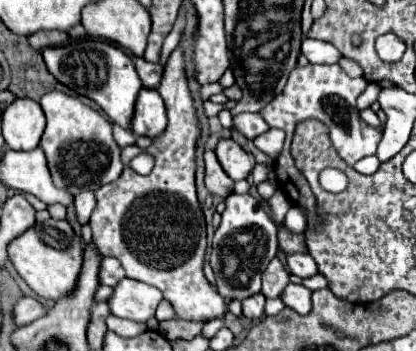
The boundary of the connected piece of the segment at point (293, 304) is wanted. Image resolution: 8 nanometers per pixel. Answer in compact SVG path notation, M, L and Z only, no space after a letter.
M288 284L280 298L284 300L286 306L290 306L292 310L296 310L298 314L306 314L310 310L310 306L312 306L310 294L312 292L308 288L304 288L302 284L298 284L298 286L296 284Z

